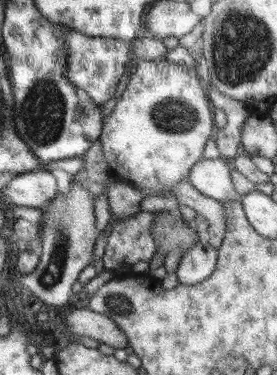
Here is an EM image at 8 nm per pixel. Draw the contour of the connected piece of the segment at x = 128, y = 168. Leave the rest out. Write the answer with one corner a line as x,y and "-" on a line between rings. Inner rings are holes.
165,57
141,60
134,66
120,100
103,122
101,141
110,169
109,174
147,195
168,195
171,188
184,180
190,174
191,168
204,156
202,150
214,132
212,107
213,104
210,104
210,100
204,96
200,88
200,80
189,66
172,64

